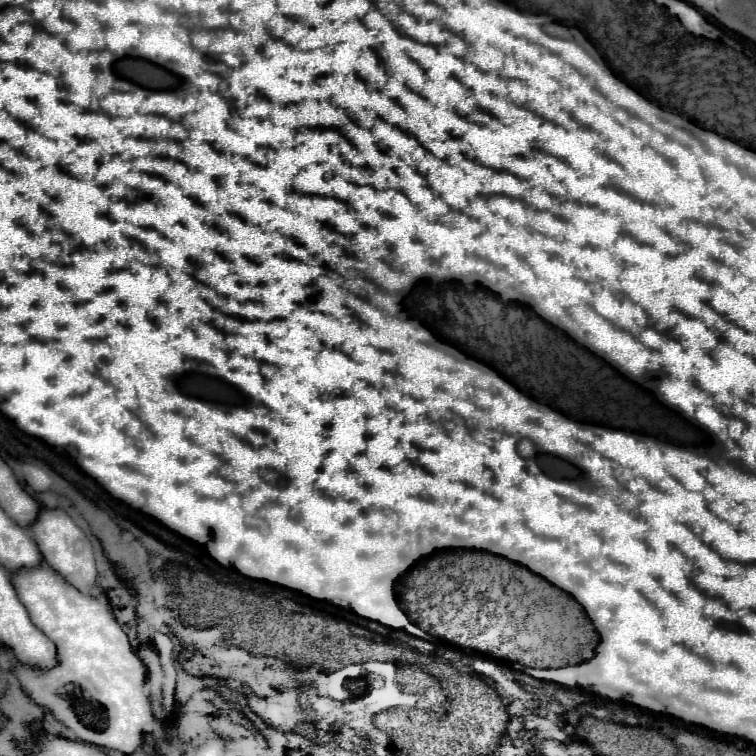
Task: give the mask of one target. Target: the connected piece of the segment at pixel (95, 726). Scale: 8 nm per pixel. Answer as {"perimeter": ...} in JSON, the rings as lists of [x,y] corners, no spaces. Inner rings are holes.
{"perimeter":[[[48,564],[34,568],[34,572],[12,576],[12,584],[30,612],[34,626],[56,644],[60,656],[58,668],[44,674],[12,658],[14,674],[28,696],[64,722],[78,740],[120,750],[124,754],[136,752],[144,744],[144,722],[156,722],[156,718],[152,702],[144,694],[146,666],[132,650],[122,626],[116,622],[108,598],[78,592]]]}

